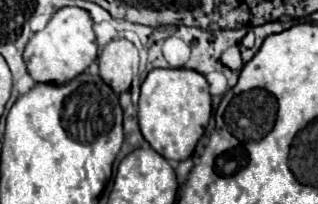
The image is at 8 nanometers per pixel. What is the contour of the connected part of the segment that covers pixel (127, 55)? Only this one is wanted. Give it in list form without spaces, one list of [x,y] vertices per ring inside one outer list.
[[[112,40],[98,56],[100,78],[116,92],[130,90],[132,78],[138,72],[138,50],[128,40]]]

